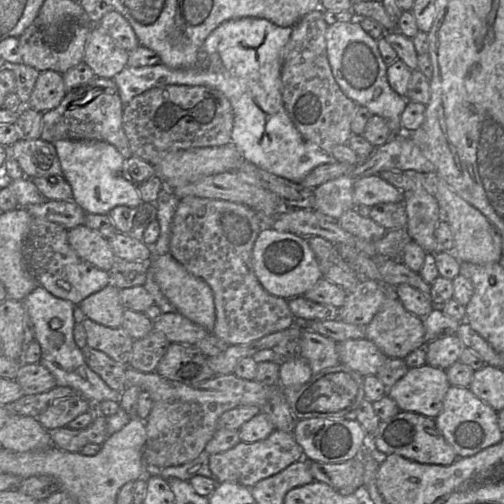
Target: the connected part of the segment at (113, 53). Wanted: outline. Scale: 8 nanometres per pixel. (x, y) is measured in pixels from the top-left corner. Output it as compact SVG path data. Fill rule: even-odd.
M94 25L87 37L83 62L97 77L114 78L127 66L129 51L121 48L102 30Z

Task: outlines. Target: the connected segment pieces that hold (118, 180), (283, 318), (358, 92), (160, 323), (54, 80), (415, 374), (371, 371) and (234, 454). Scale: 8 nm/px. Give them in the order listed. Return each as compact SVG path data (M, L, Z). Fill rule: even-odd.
M58 140L53 143L62 176L72 188L72 200L86 213L108 214L116 206L135 207L143 201L125 165L125 158L110 143L99 140Z
M197 196L179 199L172 219L169 253L211 287L216 313L212 334L229 345L248 344L297 323L288 300L269 294L254 274L252 249L261 229L261 215L245 204Z
M357 19L329 25L325 36L331 71L342 92L357 105L366 107L372 115L382 117L392 136L402 132L400 116L408 100L391 88L387 78L388 65L381 57L377 40L361 27Z
M176 311L161 313L152 323L153 331L163 333L171 343L194 346L210 334L205 328Z
M54 70L40 71L29 100L25 104L40 113L56 108L66 94L62 74Z
M425 364L409 368L400 380L387 389L386 395L397 403L400 411L435 419L443 409L450 386L446 370Z
M366 338L338 342L336 349L340 363L364 377L376 375L388 359L372 341Z
M274 430L263 440L240 441L226 451L210 454L209 469L216 483L230 481L252 487L258 481L280 472L303 457L303 449L296 442L293 432Z

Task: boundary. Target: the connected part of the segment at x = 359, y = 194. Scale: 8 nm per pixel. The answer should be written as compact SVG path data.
M377 175L362 177L355 181L353 199L356 204L372 207L379 203L404 202L401 190Z

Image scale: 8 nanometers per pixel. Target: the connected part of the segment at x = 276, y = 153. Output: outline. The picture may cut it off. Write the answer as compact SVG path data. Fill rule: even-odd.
M245 17L221 23L205 39L199 50L196 81L221 91L230 101L234 122L231 142L241 155L256 166L295 183L300 183L314 168L336 159L306 139L292 122L282 98L281 68L285 45L293 27L279 27L267 19Z

